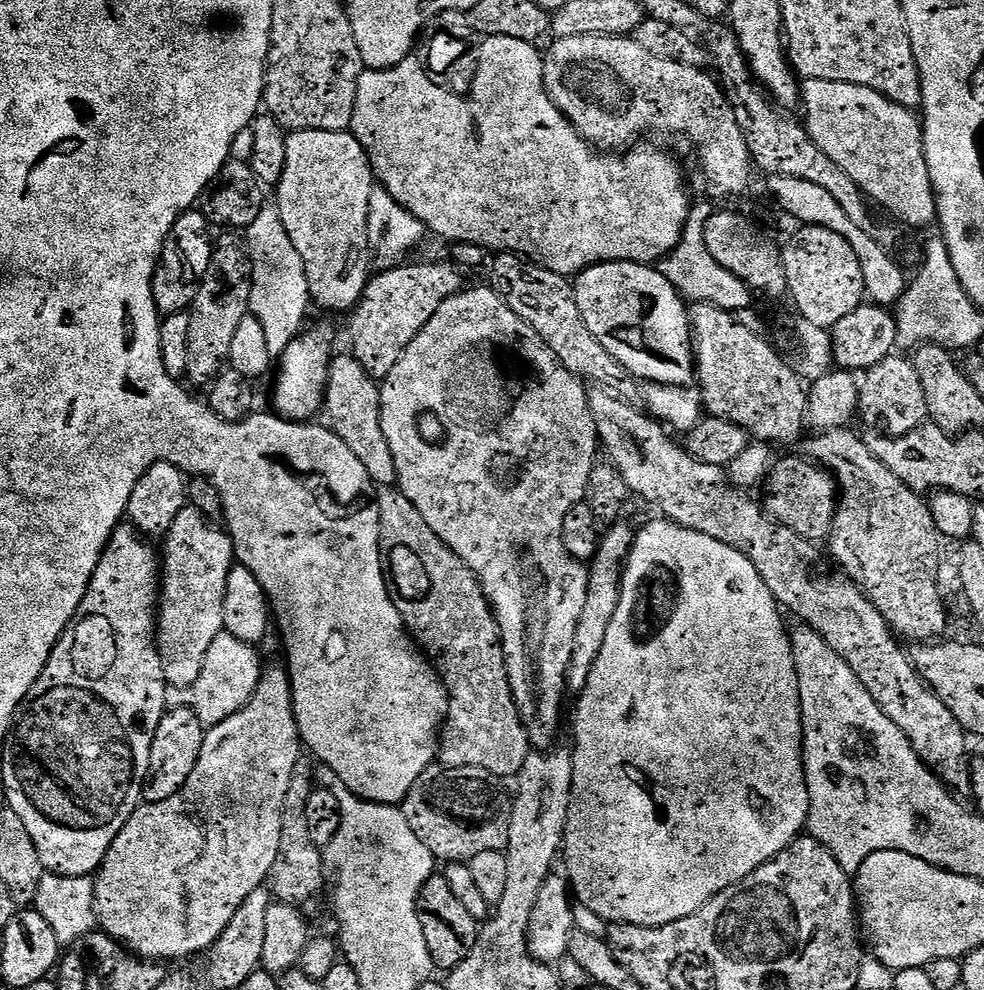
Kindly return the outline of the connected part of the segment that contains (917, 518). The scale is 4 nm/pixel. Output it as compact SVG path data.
M846 427L824 432L828 437L828 440L824 440L824 460L828 460L828 465L832 464L828 472L836 468L831 475L838 485L839 501L844 503L844 516L840 516L840 520L835 517L832 520L831 528L836 531L836 549L830 552L831 559L834 561L840 556L835 563L844 560L842 564L848 564L843 575L852 572L848 579L853 580L874 602L893 633L899 634L905 641L935 641L947 633L944 631L948 628L948 612L944 609L944 600L936 585L936 579L940 576L940 560L936 557L938 531L933 509L928 504L924 505L920 501L923 500L921 493L906 486L906 482L891 472L868 449L867 443L863 439L860 441L852 431L851 427Z

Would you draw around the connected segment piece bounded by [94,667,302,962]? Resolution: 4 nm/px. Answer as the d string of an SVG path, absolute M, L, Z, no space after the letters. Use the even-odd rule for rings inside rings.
M265 667L260 674L260 681L254 694L245 708L240 708L230 718L220 724L213 724L205 731L202 742L202 754L198 754L198 762L194 766L194 774L186 778L186 786L174 794L174 798L166 798L166 802L157 804L141 803L136 813L129 818L126 826L114 838L110 850L104 855L100 867L95 869L96 886L96 918L99 927L120 944L127 946L135 955L153 961L171 962L179 956L188 956L199 948L211 949L216 939L224 933L224 927L234 918L238 906L254 894L271 877L272 867L278 858L278 841L282 839L282 806L286 802L286 790L290 786L290 778L294 774L294 766L302 758L302 741L296 725L296 715L292 709L292 684L288 680L287 671L283 667ZM184 860L184 868L176 868Z

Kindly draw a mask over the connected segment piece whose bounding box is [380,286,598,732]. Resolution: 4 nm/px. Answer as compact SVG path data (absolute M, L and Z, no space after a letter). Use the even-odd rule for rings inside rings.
M491 287L472 288L461 290L456 296L446 298L442 306L426 322L426 326L406 346L402 358L398 358L398 366L390 370L388 376L383 377L382 387L380 389L380 413L382 414L382 434L386 434L386 442L390 446L390 454L396 467L396 484L406 498L410 498L412 505L426 518L430 530L445 547L449 549L465 564L469 571L476 574L480 587L484 590L484 595L488 597L488 602L492 606L492 611L496 617L496 625L499 628L500 639L504 646L504 661L508 671L508 681L512 687L512 697L516 700L516 706L520 710L521 717L532 719L531 727L537 728L540 732L548 732L556 724L556 715L560 712L560 703L564 700L564 688L566 689L566 677L568 675L568 663L574 650L574 630L578 630L578 618L582 616L582 606L586 604L586 590L588 589L588 568L581 561L575 560L566 550L562 542L562 522L566 520L568 513L578 504L585 503L589 495L588 482L591 478L593 465L597 463L596 448L598 452L598 437L594 418L590 414L588 405L588 388L582 383L580 377L576 376L554 355L542 342L542 338ZM416 416L432 416L436 422L450 424L456 420L456 426L460 422L460 430L464 424L464 432L460 432L454 438L450 438L450 444L444 448L426 448L424 442L420 440L416 432ZM522 456L532 456L532 468L528 470L528 480L520 480L520 490L498 490L502 488L504 482L508 482L510 470L514 466L520 466L518 460Z

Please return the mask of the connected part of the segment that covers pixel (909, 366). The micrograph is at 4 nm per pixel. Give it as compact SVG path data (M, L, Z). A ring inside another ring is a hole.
M900 354L887 356L882 362L867 369L859 381L860 407L859 415L876 434L886 436L905 436L920 424L929 419L926 406L926 394L922 390L922 378L918 378L918 370L911 359L903 360Z

